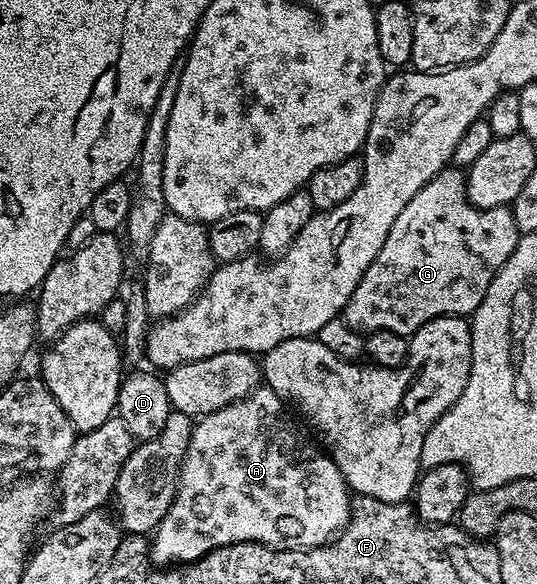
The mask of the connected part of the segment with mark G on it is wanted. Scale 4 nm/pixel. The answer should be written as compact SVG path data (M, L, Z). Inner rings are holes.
M459 167L442 169L405 203L393 227L389 227L389 235L385 235L377 259L373 259L365 275L361 275L361 283L357 283L357 291L353 291L341 317L349 328L363 335L389 331L405 338L438 317L467 317L474 313L481 299L485 299L489 283L493 283L497 271L501 271L509 255L513 255L520 236L517 219L513 219L508 206L478 209L467 198L464 170Z

